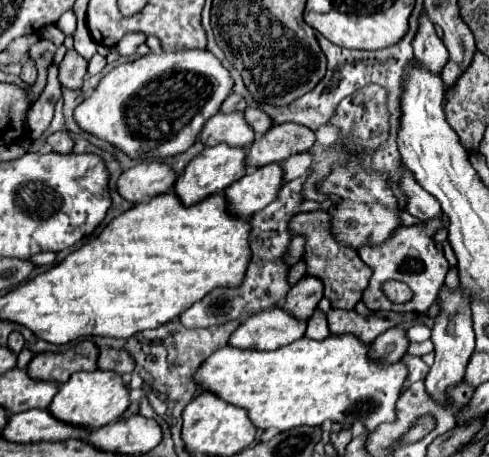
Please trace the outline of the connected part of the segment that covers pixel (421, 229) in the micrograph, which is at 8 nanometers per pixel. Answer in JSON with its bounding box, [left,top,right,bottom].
[358,214,450,314]

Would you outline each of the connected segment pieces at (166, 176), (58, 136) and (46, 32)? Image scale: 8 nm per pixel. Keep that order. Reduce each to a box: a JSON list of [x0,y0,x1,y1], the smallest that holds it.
[[118,160,178,202],[48,130,74,154],[40,24,65,47]]

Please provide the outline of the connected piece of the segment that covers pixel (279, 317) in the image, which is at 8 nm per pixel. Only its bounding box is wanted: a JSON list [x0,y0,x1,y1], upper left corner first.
[228,306,306,350]

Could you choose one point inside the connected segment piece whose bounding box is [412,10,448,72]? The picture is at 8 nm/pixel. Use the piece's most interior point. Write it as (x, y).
(428, 48)

